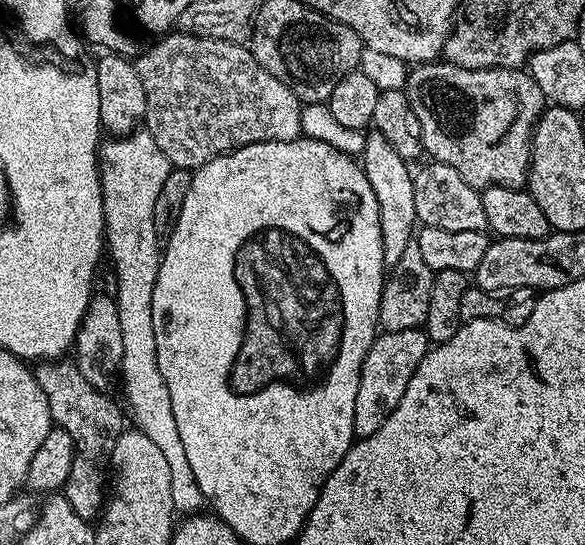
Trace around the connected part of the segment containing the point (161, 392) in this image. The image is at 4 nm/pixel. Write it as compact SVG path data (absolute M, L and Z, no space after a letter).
M139 129L128 135L110 137L100 147L100 174L102 176L102 204L106 218L106 242L108 259L114 262L112 272L119 283L114 300L118 305L121 339L124 341L124 355L120 370L122 391L126 394L125 406L128 415L134 418L133 423L137 430L142 431L154 444L160 448L160 454L165 457L172 480L172 505L179 516L189 517L201 512L204 500L200 493L200 485L196 485L196 477L192 474L192 465L184 444L180 442L180 432L176 430L176 417L172 413L172 397L168 397L168 385L160 373L160 365L156 361L156 332L152 330L152 289L156 285L158 270L162 264L160 254L160 240L156 233L154 214L156 213L156 197L160 197L160 188L163 187L172 165L168 157L156 145L149 131Z

